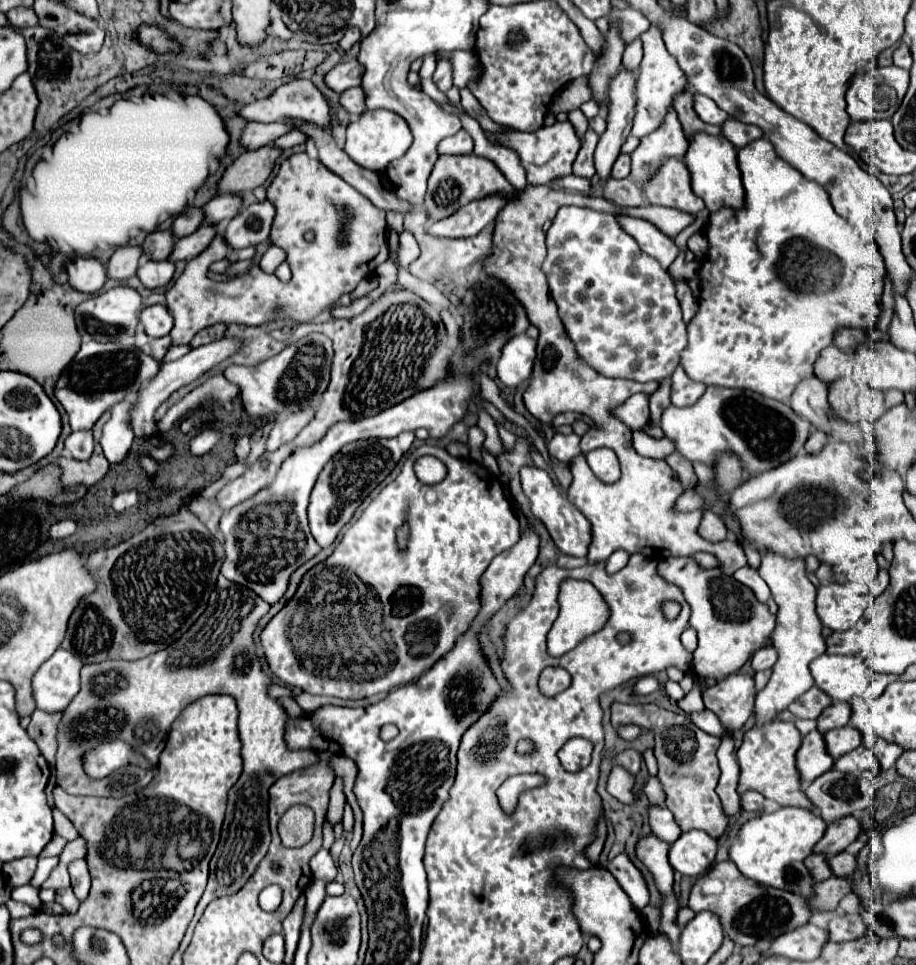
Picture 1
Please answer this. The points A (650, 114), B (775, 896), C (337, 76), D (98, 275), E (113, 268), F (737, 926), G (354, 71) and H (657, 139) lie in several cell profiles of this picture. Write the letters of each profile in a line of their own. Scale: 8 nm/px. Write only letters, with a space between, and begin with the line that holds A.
A
B F
C G
D
E
H

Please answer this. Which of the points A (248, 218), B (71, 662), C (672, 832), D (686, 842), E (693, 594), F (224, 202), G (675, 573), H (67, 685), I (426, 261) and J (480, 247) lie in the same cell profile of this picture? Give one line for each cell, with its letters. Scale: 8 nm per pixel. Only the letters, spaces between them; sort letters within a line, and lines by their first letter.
A
B H
C
D
E G
F
I J

